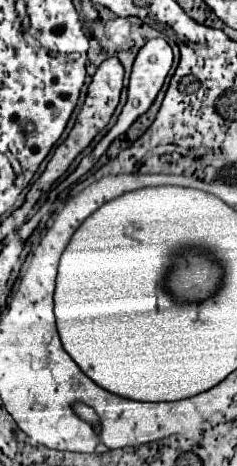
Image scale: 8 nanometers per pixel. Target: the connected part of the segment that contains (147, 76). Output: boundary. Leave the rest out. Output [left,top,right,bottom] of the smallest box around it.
[92,39,172,161]

